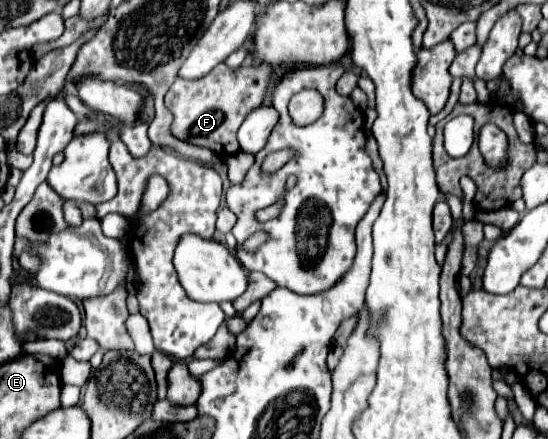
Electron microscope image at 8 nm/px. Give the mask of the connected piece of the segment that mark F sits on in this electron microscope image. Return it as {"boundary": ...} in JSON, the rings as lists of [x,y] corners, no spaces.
{"boundary":[[[218,64],[210,74],[198,80],[176,78],[172,88],[166,94],[166,108],[174,114],[172,134],[184,142],[208,148],[220,156],[230,156],[240,150],[236,132],[244,122],[244,116],[258,108],[266,98],[270,84],[270,66],[246,66],[246,68],[228,68]]]}

